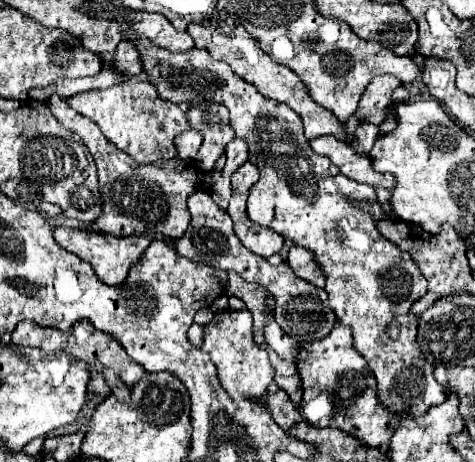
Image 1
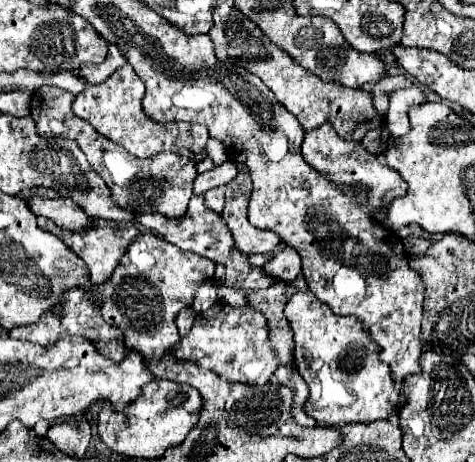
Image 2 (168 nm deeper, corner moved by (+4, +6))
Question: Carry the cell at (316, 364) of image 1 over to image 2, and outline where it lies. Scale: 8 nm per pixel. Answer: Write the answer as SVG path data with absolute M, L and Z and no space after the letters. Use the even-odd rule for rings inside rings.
M308 290L296 292L288 300L284 312L294 330L294 366L310 388L310 396L304 404L308 416L312 416L320 426L342 426L350 422L366 424L374 420L388 420L390 414L398 410L404 398L400 398L400 390L390 378L388 364L380 362L376 348L372 346L372 340L368 338L368 334L364 334L364 328L360 326L360 320L352 316L334 314L324 302L316 300L314 294Z

